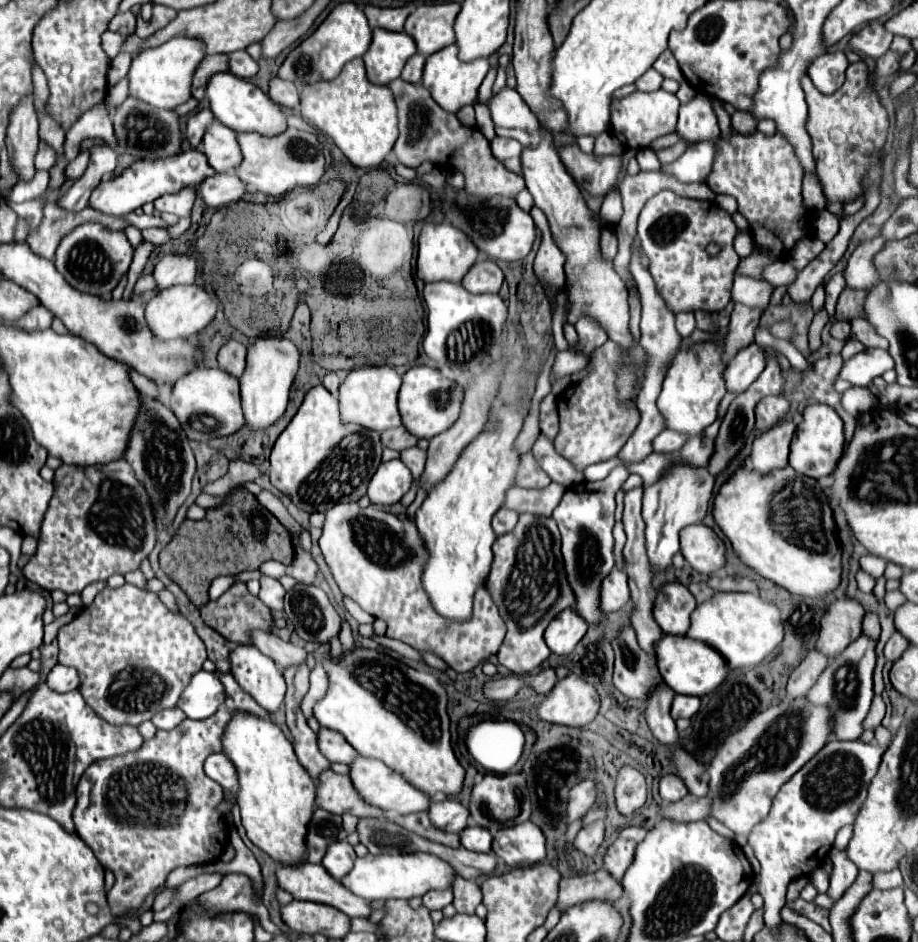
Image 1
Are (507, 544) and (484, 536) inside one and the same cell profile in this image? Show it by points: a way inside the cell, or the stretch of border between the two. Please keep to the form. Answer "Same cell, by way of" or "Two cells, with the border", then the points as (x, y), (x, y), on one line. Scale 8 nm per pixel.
Two cells, with the border (485, 586), (486, 579), (490, 574), (492, 563), (494, 560), (492, 545), (494, 544), (494, 541), (497, 539), (497, 537)

